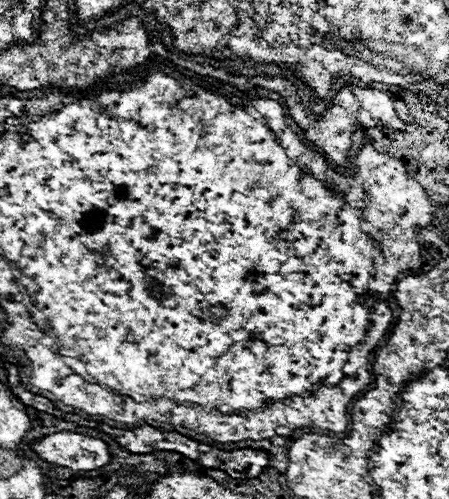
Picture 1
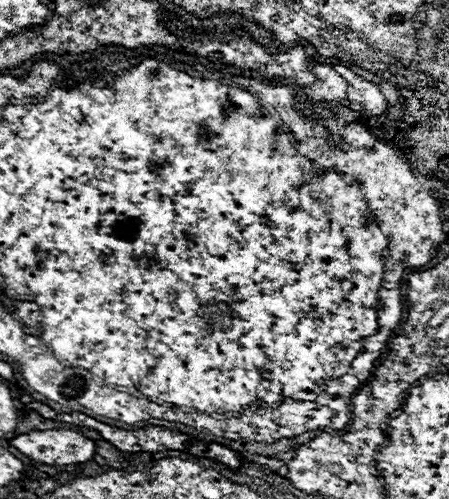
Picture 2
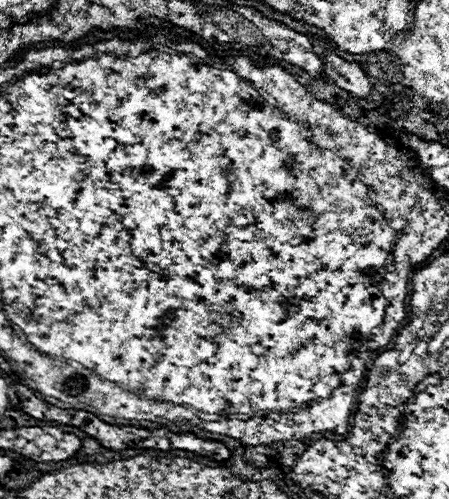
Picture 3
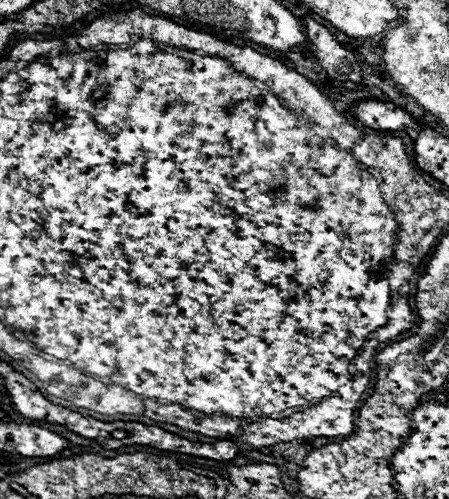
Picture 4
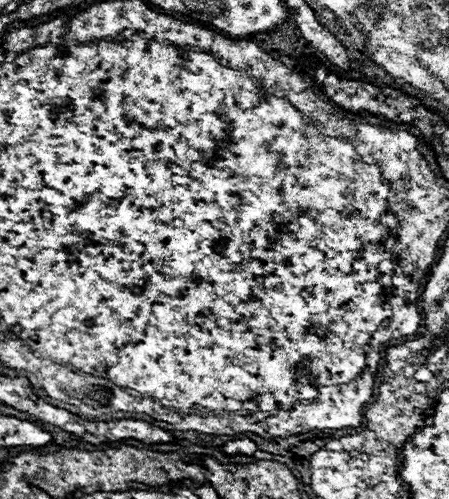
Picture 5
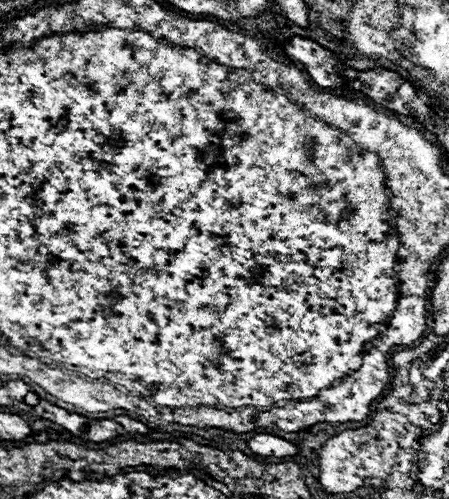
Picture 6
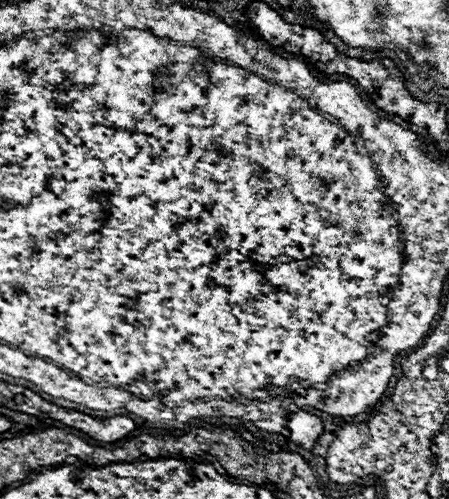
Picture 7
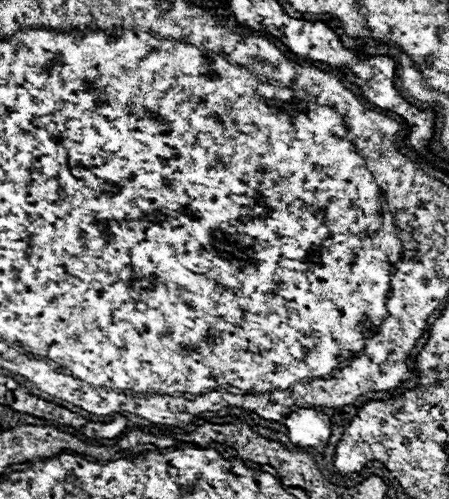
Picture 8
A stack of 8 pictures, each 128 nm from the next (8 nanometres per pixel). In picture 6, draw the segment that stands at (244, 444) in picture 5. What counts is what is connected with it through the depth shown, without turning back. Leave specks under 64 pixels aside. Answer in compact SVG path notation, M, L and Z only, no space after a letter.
M256 434L250 440L250 450L260 456L292 456L296 454L296 444L270 434Z

